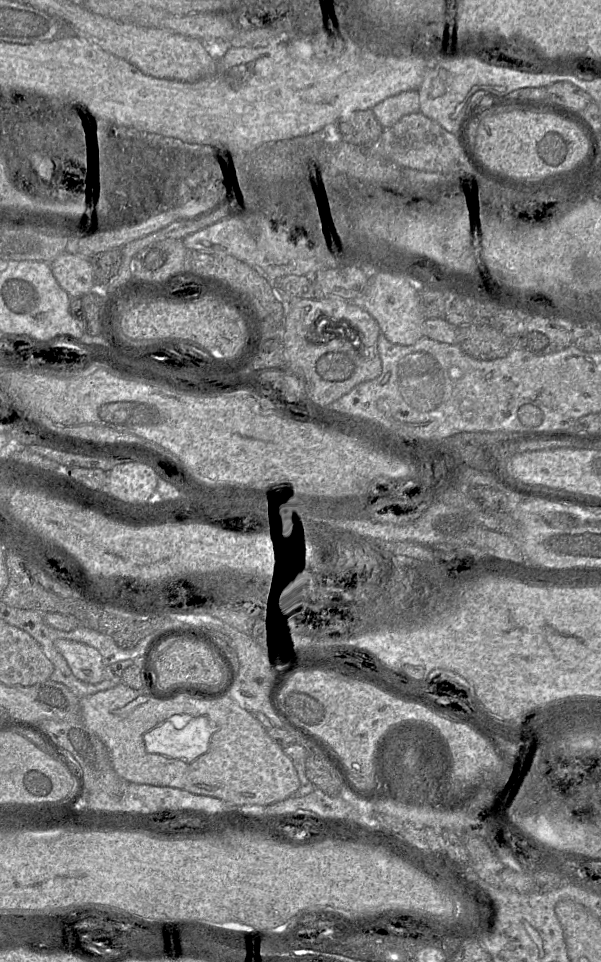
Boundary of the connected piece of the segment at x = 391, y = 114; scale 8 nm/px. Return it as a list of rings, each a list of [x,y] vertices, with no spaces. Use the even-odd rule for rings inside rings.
[[[409,90],[390,96],[372,110],[383,128],[390,128],[403,116],[420,111],[418,91]]]

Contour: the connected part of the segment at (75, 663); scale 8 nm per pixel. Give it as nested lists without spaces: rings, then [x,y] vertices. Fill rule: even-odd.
[[[61,638],[55,641],[55,648],[78,679],[88,683],[98,683],[104,679],[102,656],[93,647]]]

